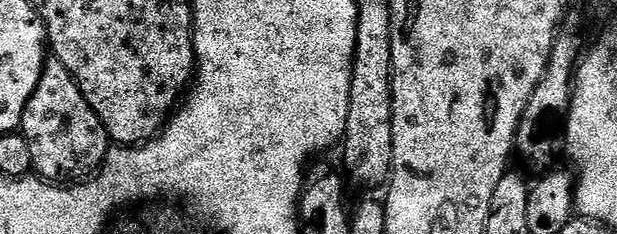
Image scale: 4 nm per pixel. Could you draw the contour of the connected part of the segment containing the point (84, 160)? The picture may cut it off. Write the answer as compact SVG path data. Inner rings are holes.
M55 56L45 61L44 71L38 80L38 88L34 88L34 96L30 96L30 104L26 104L26 112L20 121L20 130L26 144L30 144L33 171L39 177L57 184L64 184L69 180L84 180L95 175L110 149L110 139L98 112L90 108L86 96L78 88L75 76L66 72L66 64L62 64Z

